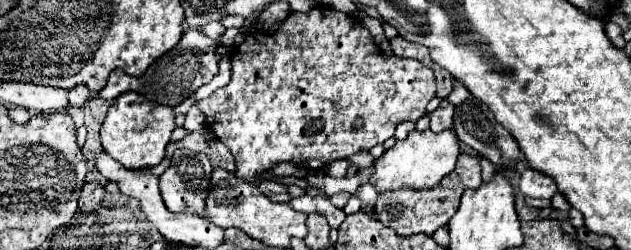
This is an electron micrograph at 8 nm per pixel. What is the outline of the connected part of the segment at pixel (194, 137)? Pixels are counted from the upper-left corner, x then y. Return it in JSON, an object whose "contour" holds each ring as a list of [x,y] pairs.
{"contour":[[[197,131],[189,133],[189,136],[187,136],[185,140],[180,140],[178,142],[169,142],[166,147],[166,156],[163,159],[163,162],[161,162],[161,164],[157,164],[157,166],[153,166],[153,168],[151,168],[151,174],[159,176],[159,174],[161,174],[161,172],[163,172],[167,166],[170,166],[173,150],[176,150],[177,148],[187,148],[193,151],[203,151],[207,147],[208,142],[205,139],[204,133]]]}

